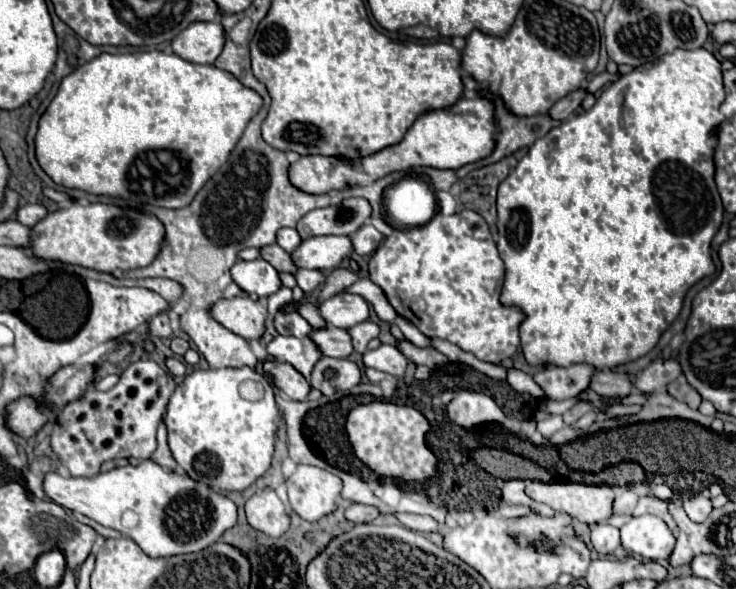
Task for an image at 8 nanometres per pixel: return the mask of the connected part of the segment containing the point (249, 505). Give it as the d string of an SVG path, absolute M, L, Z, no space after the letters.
M270 488L256 492L246 502L246 518L252 528L268 536L282 536L290 526L290 518L284 510L284 504Z

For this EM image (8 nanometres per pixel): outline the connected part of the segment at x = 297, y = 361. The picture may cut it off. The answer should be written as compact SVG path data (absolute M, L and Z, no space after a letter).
M276 336L268 346L266 346L268 354L274 356L276 360L288 362L292 364L306 380L310 380L312 368L318 362L318 358L322 356L314 342L310 342L310 338L294 338L294 336Z

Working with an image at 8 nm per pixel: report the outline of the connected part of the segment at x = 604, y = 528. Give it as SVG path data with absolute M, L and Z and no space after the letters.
M594 524L590 528L590 542L598 554L606 556L620 546L620 532L610 524Z

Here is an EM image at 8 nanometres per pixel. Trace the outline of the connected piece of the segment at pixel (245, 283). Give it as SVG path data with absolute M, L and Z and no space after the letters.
M256 258L252 262L240 260L230 270L232 280L246 292L256 296L270 296L276 290L282 288L278 272L262 258Z

